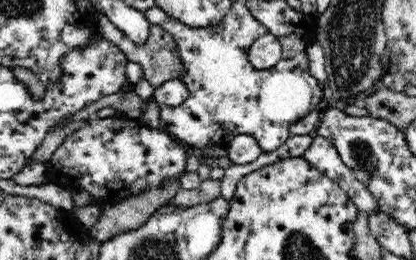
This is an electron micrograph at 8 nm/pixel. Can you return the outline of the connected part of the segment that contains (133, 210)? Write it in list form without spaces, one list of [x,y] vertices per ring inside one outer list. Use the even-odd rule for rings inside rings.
[[[178,178],[169,180],[161,189],[124,199],[102,208],[102,216],[88,228],[89,238],[104,242],[117,234],[140,228],[155,214],[168,198],[178,192]]]

